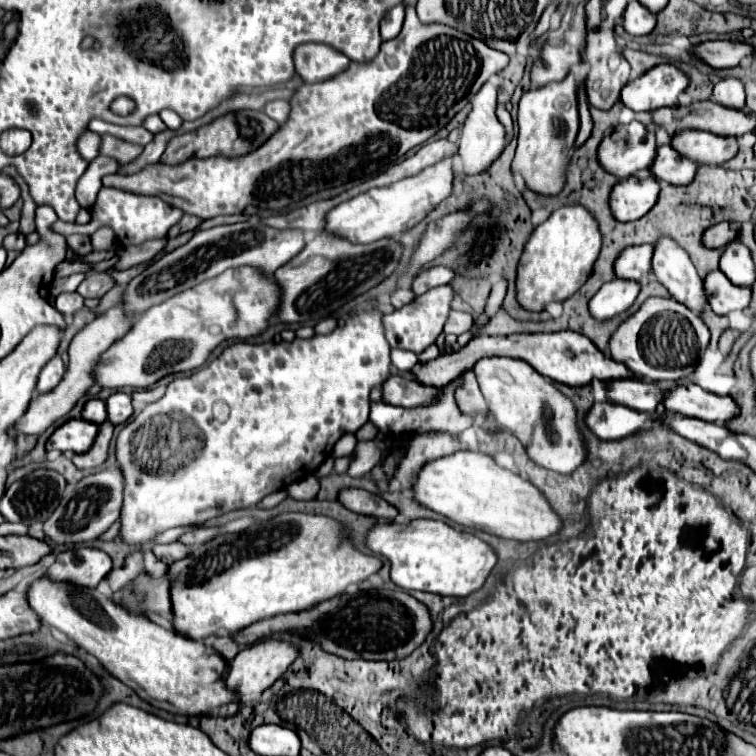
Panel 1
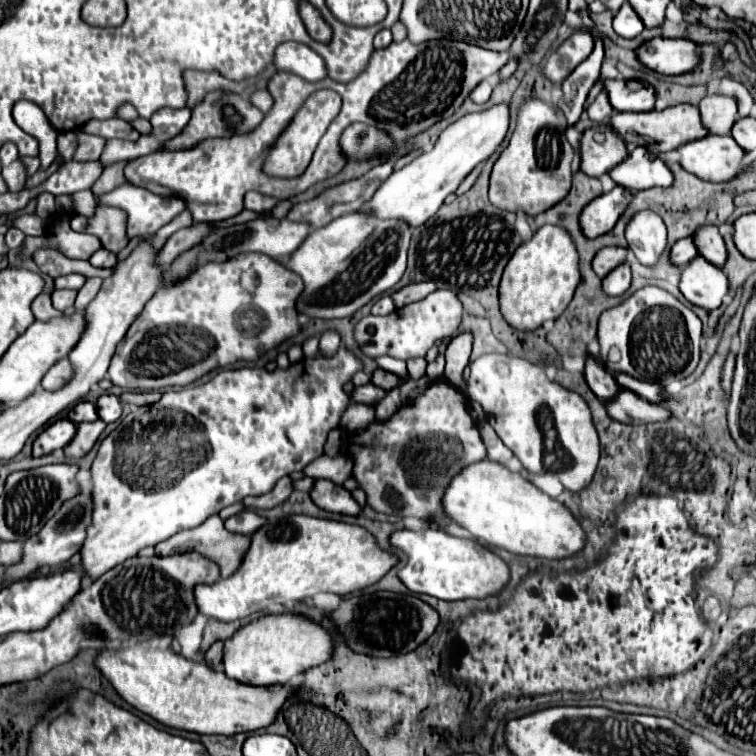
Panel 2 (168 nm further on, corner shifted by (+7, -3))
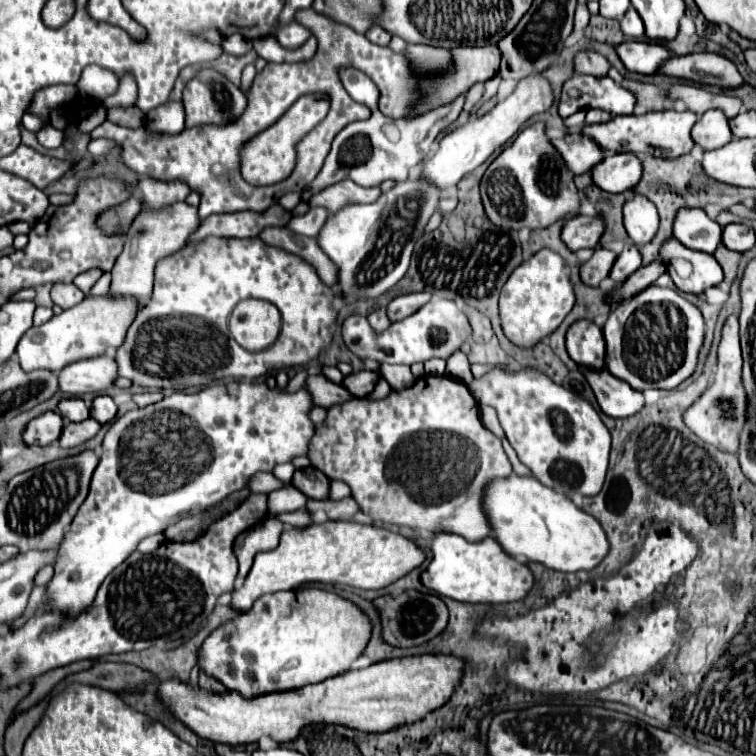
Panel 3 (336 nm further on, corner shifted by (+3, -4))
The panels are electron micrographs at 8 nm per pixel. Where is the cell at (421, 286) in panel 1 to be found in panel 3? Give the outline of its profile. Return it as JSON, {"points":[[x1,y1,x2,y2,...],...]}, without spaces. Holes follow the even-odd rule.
{"points":[[410,293,410,295,400,295,388,303,388,319,392,323,402,321,404,317,416,313,420,307,424,307,430,301,428,293]]}

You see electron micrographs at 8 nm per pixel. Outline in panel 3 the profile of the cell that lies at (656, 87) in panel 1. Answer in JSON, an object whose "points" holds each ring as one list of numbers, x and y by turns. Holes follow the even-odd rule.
{"points":[[576,73,572,79,566,81,566,85,562,89,562,99,560,99,558,111,560,111,560,117,570,117,576,111,598,107,598,109,608,109,608,113,612,113,612,115,630,115,634,109,634,103,636,103,634,95,630,91,626,91,624,87,616,85,610,77,598,79,592,75,578,75]]}

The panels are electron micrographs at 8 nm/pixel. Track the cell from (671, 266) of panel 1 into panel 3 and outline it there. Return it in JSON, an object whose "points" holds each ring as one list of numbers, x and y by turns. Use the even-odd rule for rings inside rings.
{"points":[[632,191,624,203,624,227,636,245,648,243,658,231,658,211,652,201]]}

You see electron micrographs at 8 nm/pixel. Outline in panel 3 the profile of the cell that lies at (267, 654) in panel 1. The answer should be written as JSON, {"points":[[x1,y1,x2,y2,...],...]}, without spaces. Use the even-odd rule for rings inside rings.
{"points":[[316,587,270,593,248,613,216,627,198,649,198,667,226,689,258,697,320,683,350,669,372,635,370,617,352,601]]}

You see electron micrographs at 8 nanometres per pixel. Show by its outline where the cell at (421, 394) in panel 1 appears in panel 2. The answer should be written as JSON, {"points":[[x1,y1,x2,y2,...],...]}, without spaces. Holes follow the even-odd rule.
{"points":[[366,384,366,386,358,386,358,388,354,390,352,398,354,398,356,402,368,404,368,406,376,406,386,394,388,394,386,390,378,388,378,386,374,386,374,384]]}

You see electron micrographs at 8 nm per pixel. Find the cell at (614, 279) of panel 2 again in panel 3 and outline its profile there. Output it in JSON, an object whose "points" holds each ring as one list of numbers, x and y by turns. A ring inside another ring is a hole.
{"points":[[626,243,624,249,622,249,622,253,614,261,610,277,612,277,612,281,622,283,624,279,628,279,640,267,642,267,642,255,640,255,638,247,632,245,632,243]]}

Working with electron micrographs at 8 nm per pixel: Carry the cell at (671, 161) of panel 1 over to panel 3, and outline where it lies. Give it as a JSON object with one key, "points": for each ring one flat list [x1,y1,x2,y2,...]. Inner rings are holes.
{"points":[[614,153,606,155,600,165,594,165,590,175,596,187,608,193,624,193,640,181,642,163,632,153]]}

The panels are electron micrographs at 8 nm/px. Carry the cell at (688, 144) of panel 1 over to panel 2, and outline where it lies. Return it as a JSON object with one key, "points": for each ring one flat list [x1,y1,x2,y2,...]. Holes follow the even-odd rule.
{"points":[[708,134,678,148,680,166,710,182,724,182,740,172,744,150,732,136]]}

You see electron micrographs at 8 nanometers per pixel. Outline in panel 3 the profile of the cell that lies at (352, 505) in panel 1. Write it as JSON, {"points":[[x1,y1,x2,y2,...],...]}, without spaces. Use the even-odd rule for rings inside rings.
{"points":[[306,467,306,469,296,469,294,477,292,477,292,485,296,489,300,489,306,497,312,499,328,499,328,477,324,473,320,473,314,467]]}

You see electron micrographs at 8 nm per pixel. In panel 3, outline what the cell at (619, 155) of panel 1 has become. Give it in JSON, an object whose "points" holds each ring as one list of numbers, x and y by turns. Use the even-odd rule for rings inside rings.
{"points":[[570,133,562,139,554,139,552,145,556,145,556,151,564,157,564,163,576,175,588,173,592,165,602,161,602,149,582,133]]}

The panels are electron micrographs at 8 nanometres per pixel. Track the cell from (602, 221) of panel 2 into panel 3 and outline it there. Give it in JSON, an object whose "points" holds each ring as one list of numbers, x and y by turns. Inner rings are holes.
{"points":[[576,215,572,219,564,221,564,231,560,231,560,237,568,249,594,249,598,245,598,239,604,231,604,221,600,215,596,217,584,217]]}

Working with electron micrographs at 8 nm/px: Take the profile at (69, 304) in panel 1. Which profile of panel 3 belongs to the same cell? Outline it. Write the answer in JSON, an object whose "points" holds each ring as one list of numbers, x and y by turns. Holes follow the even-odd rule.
{"points":[[56,283,56,285,52,285,52,291,50,291,50,295,52,295,52,301,54,301,54,305,58,305,58,307,62,307,62,309,70,309,70,307,74,307,74,305,78,305,86,295,76,287,76,285,72,285,72,283]]}

